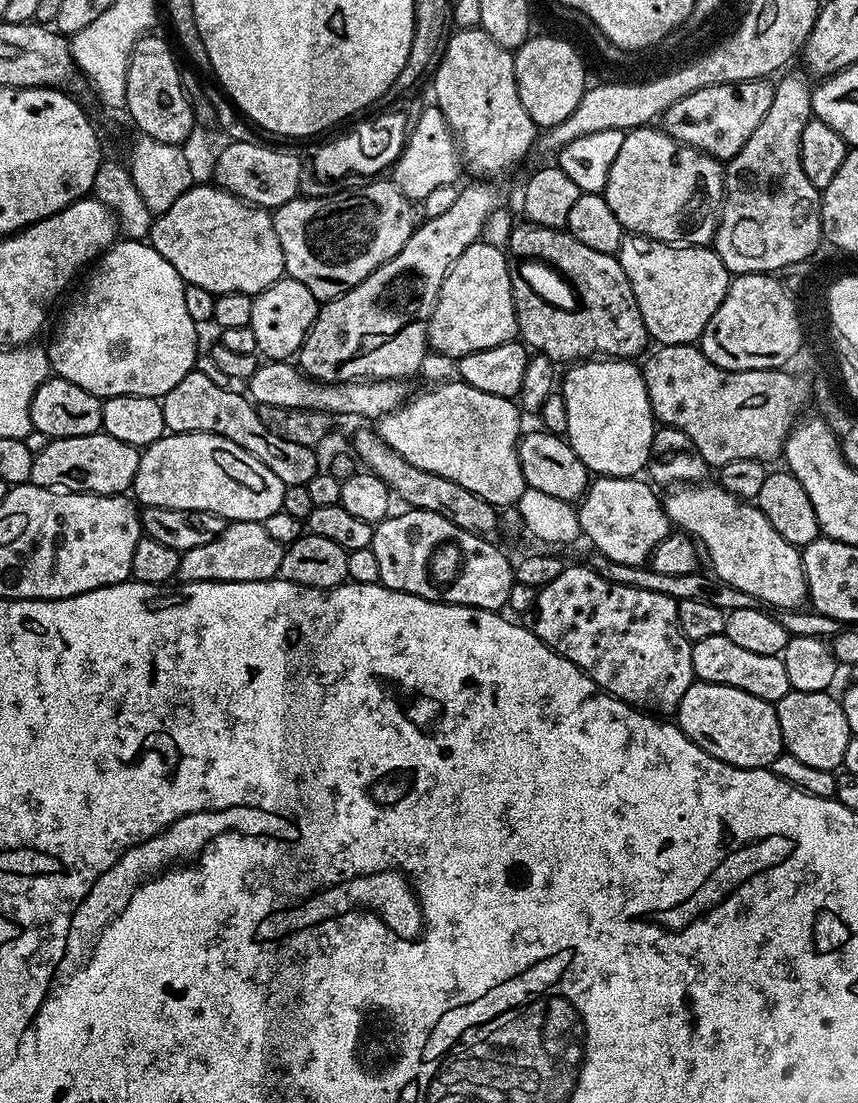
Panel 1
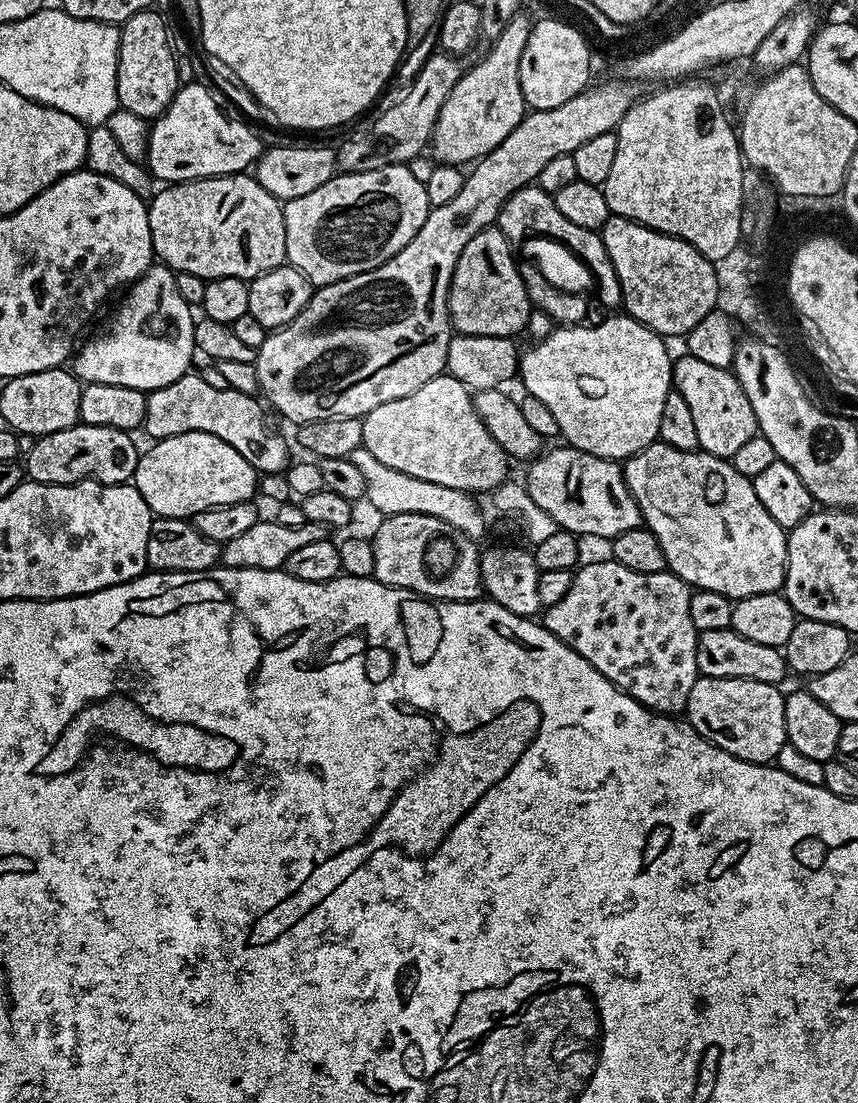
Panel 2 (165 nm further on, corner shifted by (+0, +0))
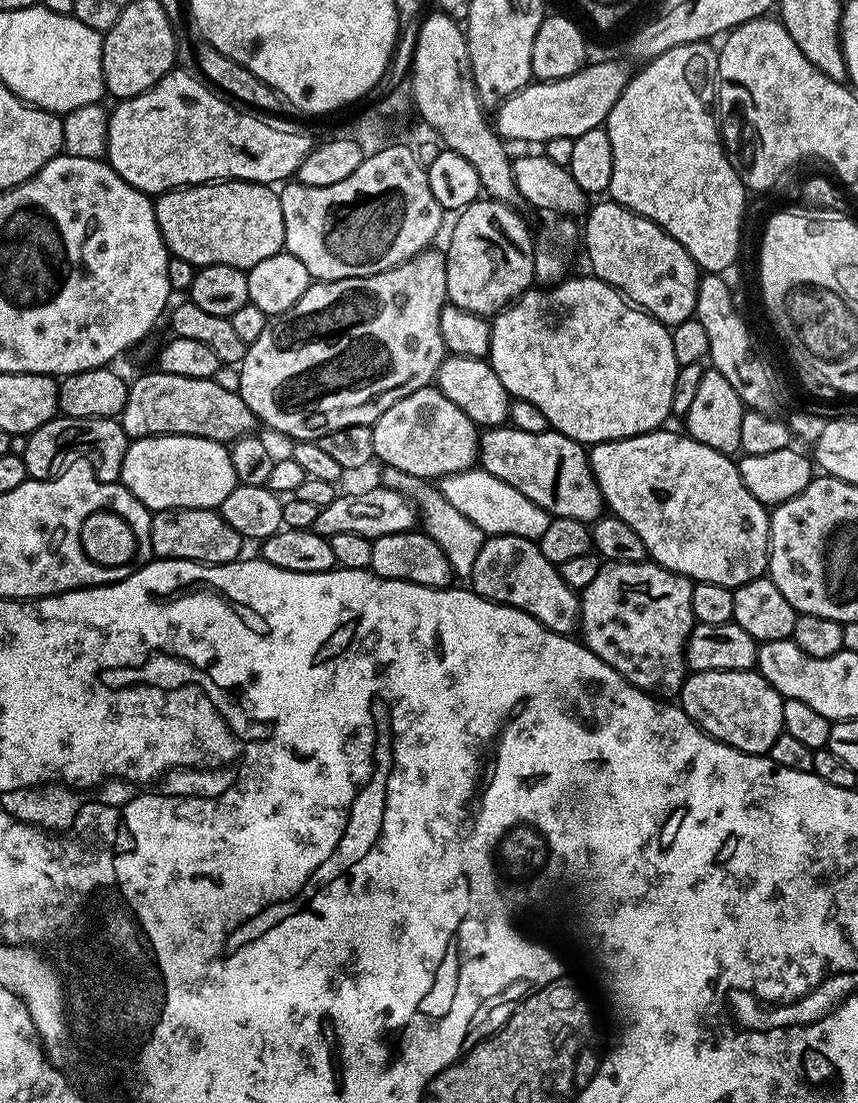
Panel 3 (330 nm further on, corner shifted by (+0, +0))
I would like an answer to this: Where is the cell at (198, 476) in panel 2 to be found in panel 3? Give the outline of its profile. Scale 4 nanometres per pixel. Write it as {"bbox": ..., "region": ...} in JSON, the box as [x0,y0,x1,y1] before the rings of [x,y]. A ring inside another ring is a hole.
{"bbox":[119,436,238,514],"region":[[[147,436],[129,443],[119,483],[155,514],[171,508],[219,509],[238,481],[227,443],[197,436]]]}

